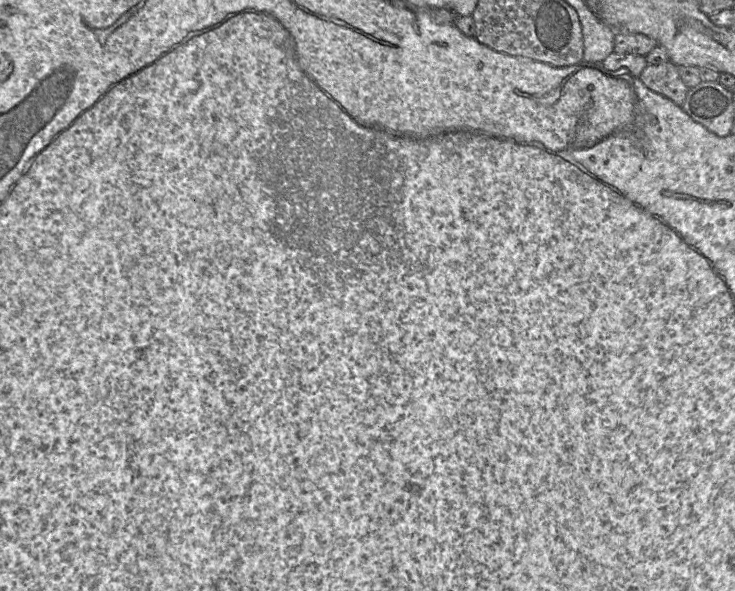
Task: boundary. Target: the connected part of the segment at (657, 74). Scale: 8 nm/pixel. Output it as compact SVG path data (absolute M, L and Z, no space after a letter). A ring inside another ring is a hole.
M670 61L659 65L648 64L639 79L647 88L669 98L678 106L682 106L690 89L681 80L678 66Z

